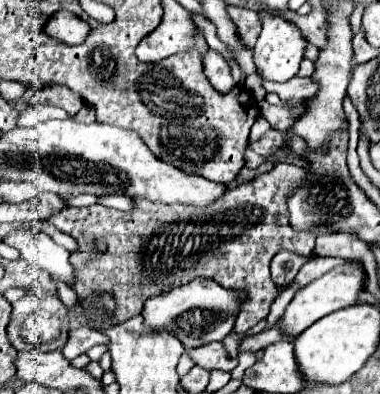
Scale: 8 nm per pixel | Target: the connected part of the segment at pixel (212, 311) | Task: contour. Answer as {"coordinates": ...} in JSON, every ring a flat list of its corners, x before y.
{"coordinates":[[195,279,185,287,151,297,141,315,145,323,163,323,163,327,185,345,185,349,195,349,211,341,223,341,233,331,235,317,239,315,239,301,243,301,243,297,247,297,247,293,239,289,223,289,211,279]]}

